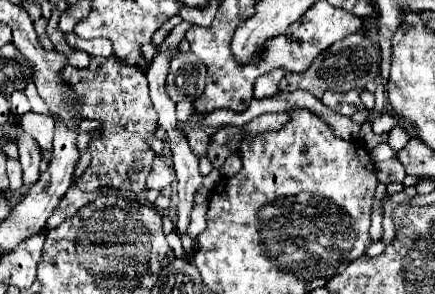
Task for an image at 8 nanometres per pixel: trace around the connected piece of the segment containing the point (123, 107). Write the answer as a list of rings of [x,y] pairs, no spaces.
[[[112,55],[109,59],[92,59],[86,69],[68,65],[62,69],[62,77],[70,85],[70,91],[78,95],[82,117],[102,123],[102,131],[92,131],[92,161],[82,177],[74,181],[74,185],[88,193],[96,189],[120,189],[136,193],[138,177],[150,171],[156,157],[148,145],[148,137],[154,135],[158,125],[156,111],[148,95],[146,75]]]

